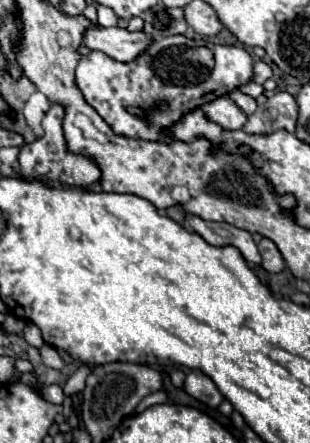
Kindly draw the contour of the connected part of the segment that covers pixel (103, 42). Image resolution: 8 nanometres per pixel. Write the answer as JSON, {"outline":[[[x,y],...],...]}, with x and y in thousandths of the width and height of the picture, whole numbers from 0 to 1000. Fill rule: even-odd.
{"outline":[[[290,59],[271,72],[271,99],[290,113],[335,117],[361,135],[419,140],[471,113],[484,90],[465,81],[465,72],[413,72],[406,63]]]}

